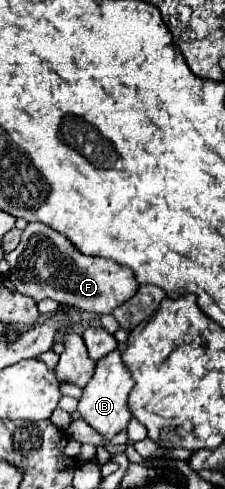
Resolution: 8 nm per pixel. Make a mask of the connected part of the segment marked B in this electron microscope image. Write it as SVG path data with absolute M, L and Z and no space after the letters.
M114 351L114 353L106 355L104 359L100 359L96 363L94 377L84 387L84 395L78 403L78 413L96 433L100 433L106 439L112 439L114 435L124 431L128 427L130 419L132 419L132 413L126 407L126 399L128 399L128 393L130 393L132 385L134 385L134 381L130 377L130 371L124 367L124 363L120 359L120 351Z

